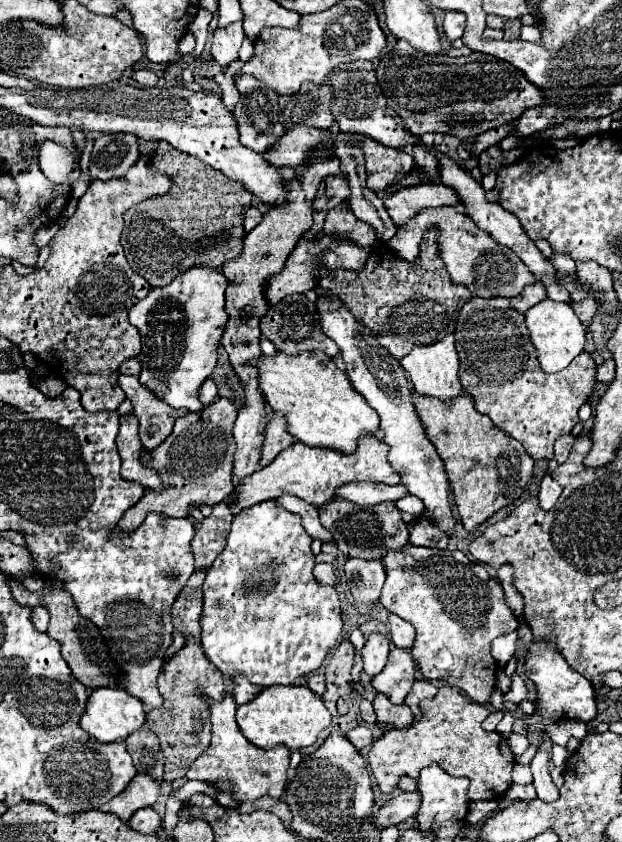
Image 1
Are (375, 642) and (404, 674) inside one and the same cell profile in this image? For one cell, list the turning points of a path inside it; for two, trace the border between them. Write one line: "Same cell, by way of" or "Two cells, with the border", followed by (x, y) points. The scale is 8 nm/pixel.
Two cells, with the border (372, 677), (374, 677), (376, 674), (379, 674), (384, 669), (384, 666), (388, 661), (392, 645)

